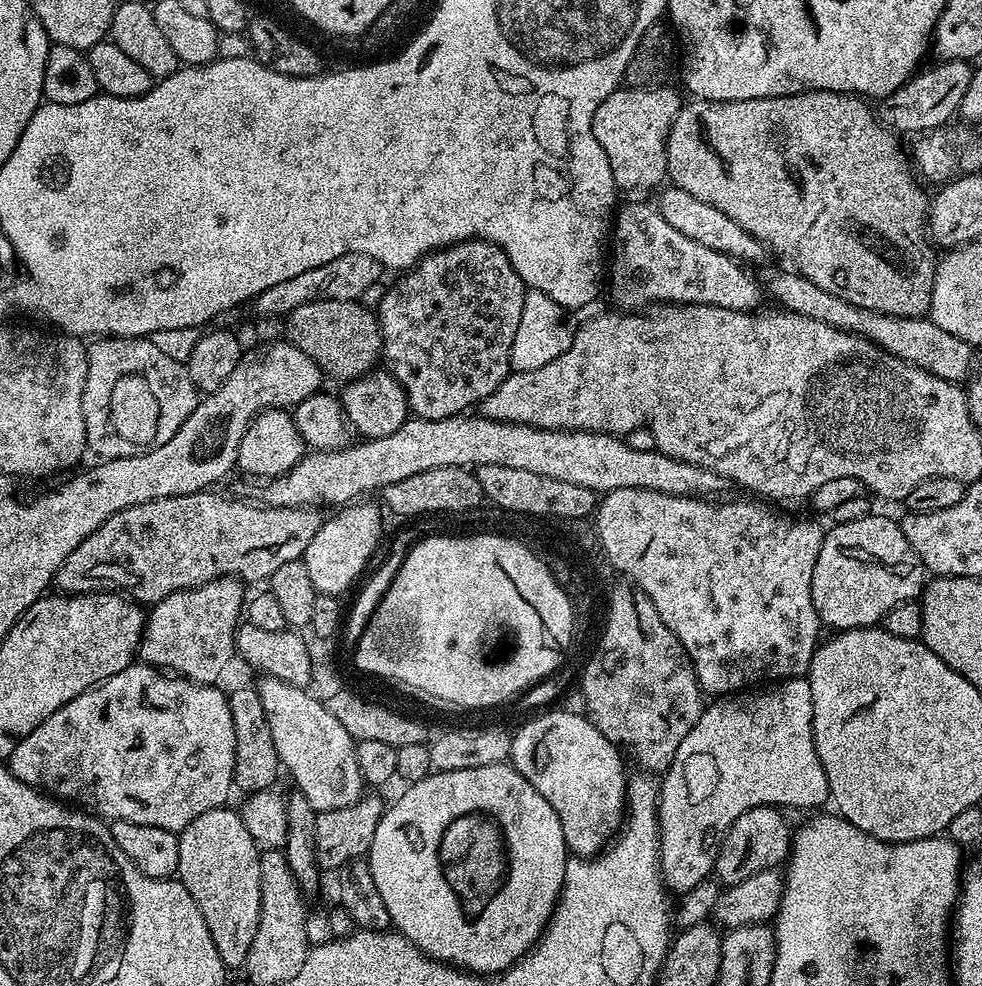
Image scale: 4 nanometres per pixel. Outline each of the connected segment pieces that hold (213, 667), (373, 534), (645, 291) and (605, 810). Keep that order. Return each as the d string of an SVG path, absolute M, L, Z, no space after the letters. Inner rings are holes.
M223 576L220 580L211 580L197 588L183 588L180 592L172 592L166 598L162 598L156 604L151 605L150 611L146 616L144 626L144 636L140 640L138 656L143 663L149 664L152 668L159 668L169 674L183 676L185 680L193 680L196 684L216 684L219 681L219 676L228 668L228 663L231 662L232 656L237 655L236 651L236 629L242 620L242 613L246 608L246 595L244 596L245 585L241 583L235 576Z
M353 502L347 506L341 507L332 517L325 519L320 525L318 534L314 534L314 539L310 546L306 546L302 557L306 571L310 573L310 582L314 582L317 593L322 596L343 597L343 592L359 578L364 572L364 567L372 560L372 555L376 552L376 547L380 544L380 527L384 520L380 517L382 508L379 503L364 504L368 502Z
M628 204L624 209L622 208L615 213L614 223L610 229L610 280L612 276L612 300L616 303L613 305L617 309L625 312L635 312L659 304L709 304L710 306L722 306L726 310L750 312L761 307L762 285L753 273L751 276L744 269L747 267L743 263L733 260L731 256L722 254L718 250L710 250L710 246L702 246L698 242L690 242L690 238L686 238L686 234L681 234L678 230L674 230L674 226L670 226L670 222L666 222L666 218L662 218L659 207L652 205L651 208L648 204Z
M553 710L515 729L510 763L550 806L554 806L562 822L569 853L576 858L591 858L603 853L624 822L626 775L623 759L617 745L611 744L587 715Z

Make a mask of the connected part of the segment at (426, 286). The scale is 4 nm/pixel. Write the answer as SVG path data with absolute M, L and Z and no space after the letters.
M463 240L457 244L450 244L446 248L440 248L437 252L431 252L428 256L423 256L421 260L415 264L407 272L403 273L396 281L393 282L392 288L388 288L384 292L384 297L380 300L380 308L378 307L378 319L380 322L380 333L382 334L382 364L389 376L392 376L402 386L402 390L408 399L408 411L413 417L421 420L441 420L442 418L450 418L467 413L468 408L483 405L486 398L490 398L490 394L494 394L494 390L498 390L498 386L502 386L502 382L510 374L512 368L512 359L510 358L510 350L514 342L514 334L518 334L518 322L522 322L522 306L524 305L524 297L526 295L526 285L522 282L522 278L518 278L518 274L514 270L514 266L510 266L510 258L506 258L504 251L496 244L492 244L488 240Z

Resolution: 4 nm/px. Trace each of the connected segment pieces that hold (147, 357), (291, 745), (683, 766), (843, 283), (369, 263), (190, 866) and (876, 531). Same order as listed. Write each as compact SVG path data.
M100 338L95 341L96 345L88 348L88 373L86 374L86 386L82 394L82 414L86 422L86 438L88 439L87 451L96 455L100 460L113 460L119 456L139 456L142 452L147 452L150 448L162 446L162 442L170 442L170 438L174 438L174 434L178 430L178 426L182 426L182 422L186 422L186 418L190 418L190 414L194 410L198 399L198 389L194 386L194 382L188 373L187 363L175 360L168 352L163 352L153 341L148 338Z
M261 675L255 681L258 698L262 698L262 710L266 710L266 722L270 722L270 734L274 737L274 750L278 750L278 758L283 771L292 775L295 791L306 794L306 802L314 806L318 812L329 812L350 806L354 801L365 795L366 785L358 770L356 757L356 741L328 712L328 705L323 699L315 700L311 691L295 688L292 684L282 682L273 676Z
M792 677L788 680L773 683L769 688L750 690L747 692L729 693L723 697L717 697L711 701L699 716L682 743L675 751L675 758L667 771L663 773L657 797L657 824L659 826L660 840L660 869L661 880L665 889L674 894L689 892L698 883L707 879L715 869L717 848L723 841L725 833L730 826L746 812L757 808L758 805L770 805L780 808L812 808L829 799L829 783L826 780L826 772L822 768L821 759L818 758L817 748L813 742L813 698L811 697L810 684L805 677Z
M799 92L793 96L771 96L761 100L693 99L691 103L685 103L681 107L668 135L667 179L675 187L686 190L686 194L694 194L694 198L714 206L714 210L722 210L726 218L732 218L734 222L738 222L738 226L742 226L742 230L754 234L754 238L758 238L765 249L772 251L773 248L778 255L785 256L789 260L787 263L795 271L810 278L814 286L822 286L822 290L827 293L836 294L838 298L854 306L862 306L862 310L874 310L887 316L914 318L929 315L928 307L932 301L934 274L938 263L937 253L932 253L934 248L926 231L930 196L924 193L925 185L918 179L909 153L900 145L901 137L881 124L879 115L873 109L871 112L861 97L847 92Z
M342 254L342 258L334 258L334 262L326 262L326 266L314 266L295 278L286 278L286 282L278 282L278 286L270 286L256 297L254 307L260 316L279 316L284 318L298 306L315 300L360 300L363 292L368 292L380 280L382 269L374 258L366 258L366 254Z
M221 806L198 814L190 826L178 833L176 876L186 886L190 898L202 910L206 930L214 938L218 958L225 968L243 969L254 934L258 934L262 890L260 889L260 853L255 838L246 830L235 807Z
M869 514L858 518L858 522L846 522L845 524L832 524L824 533L822 550L818 550L818 562L814 562L814 578L810 582L810 598L814 602L814 610L818 614L821 625L832 627L832 630L843 630L846 628L870 628L879 625L884 615L894 606L898 606L907 600L916 600L921 595L926 583L926 569L923 562L914 554L910 542L906 542L906 534L901 530L899 523L888 516L875 516Z

